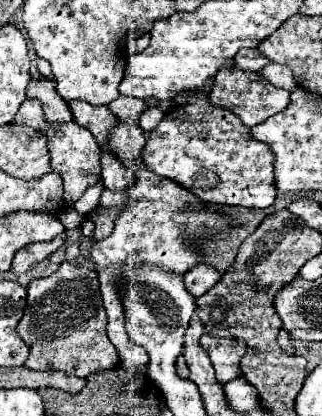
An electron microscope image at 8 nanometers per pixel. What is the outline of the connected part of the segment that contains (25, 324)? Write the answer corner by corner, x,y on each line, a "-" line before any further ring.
62,262
60,268
48,278
32,280
28,284
28,306
18,324
18,336
30,346
30,356
24,366
28,366
30,370
60,370
66,374
76,374
80,378
86,378
96,370
116,368
120,364
120,356
116,354
116,346
112,346
106,334
106,318
108,316
102,304
96,272
84,266

